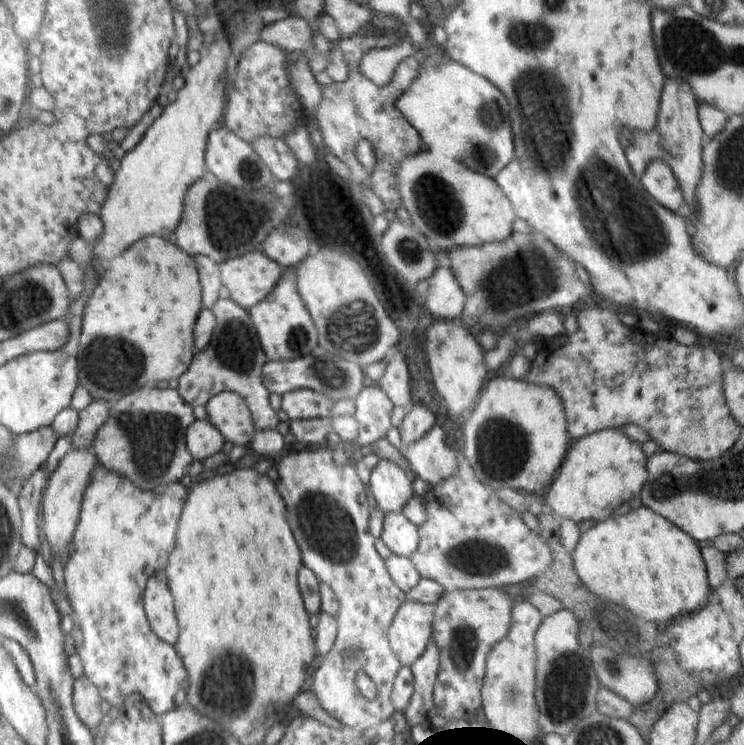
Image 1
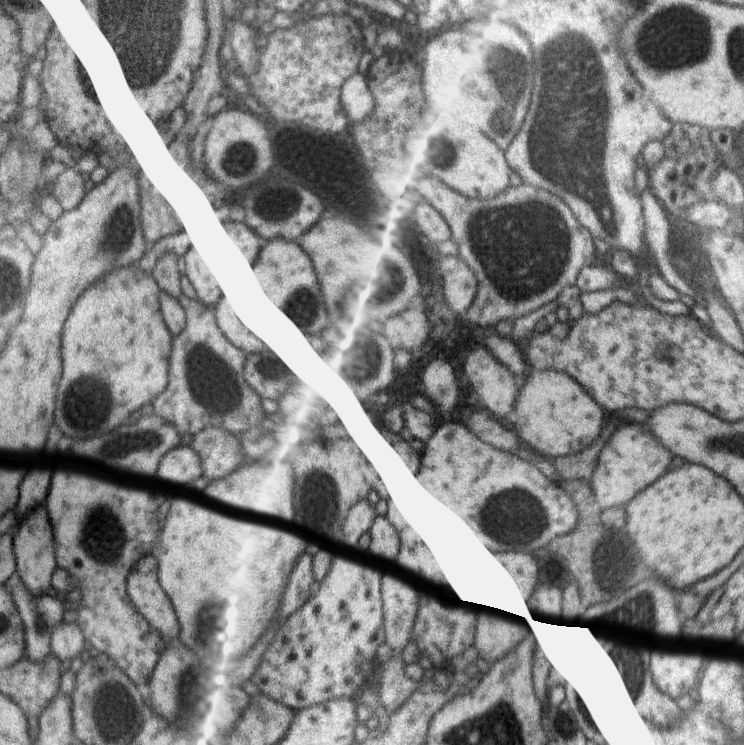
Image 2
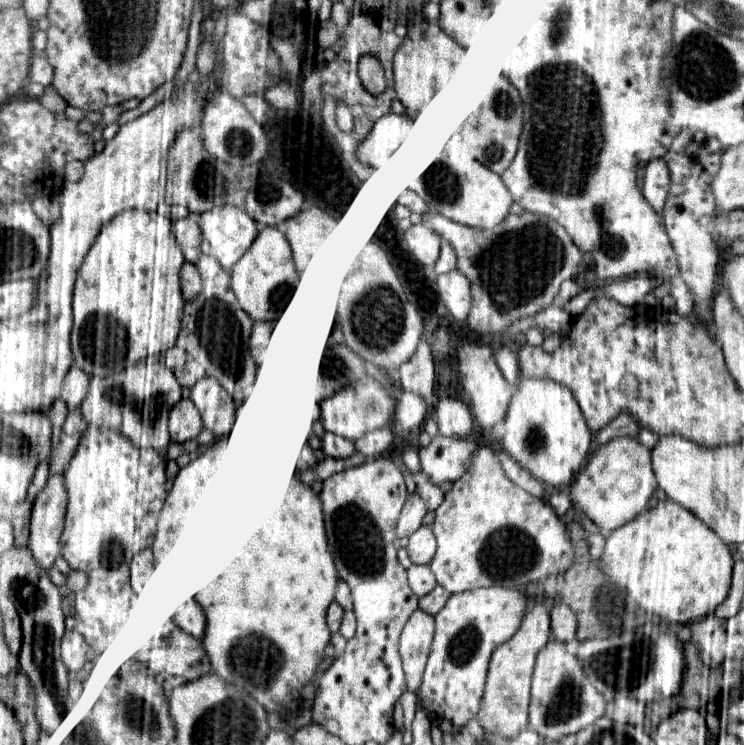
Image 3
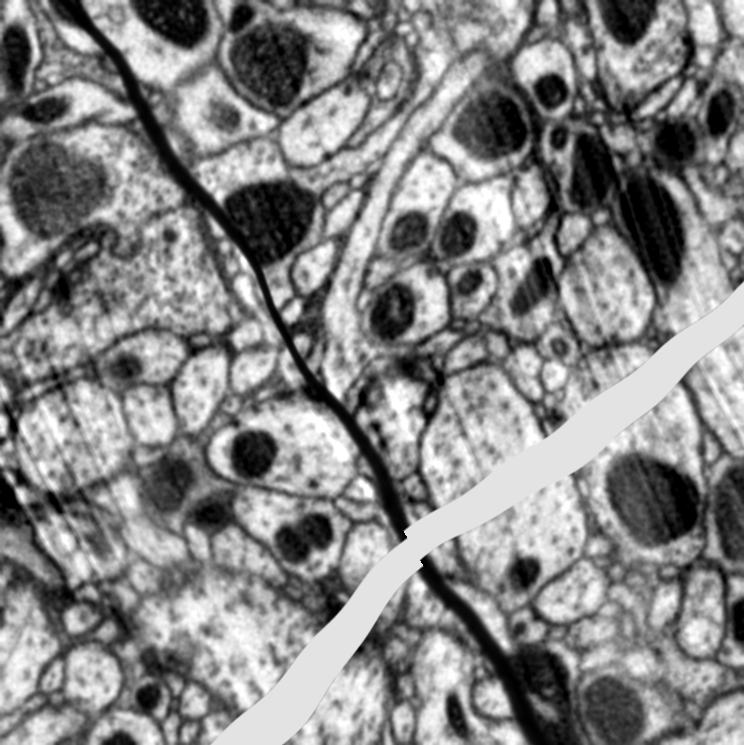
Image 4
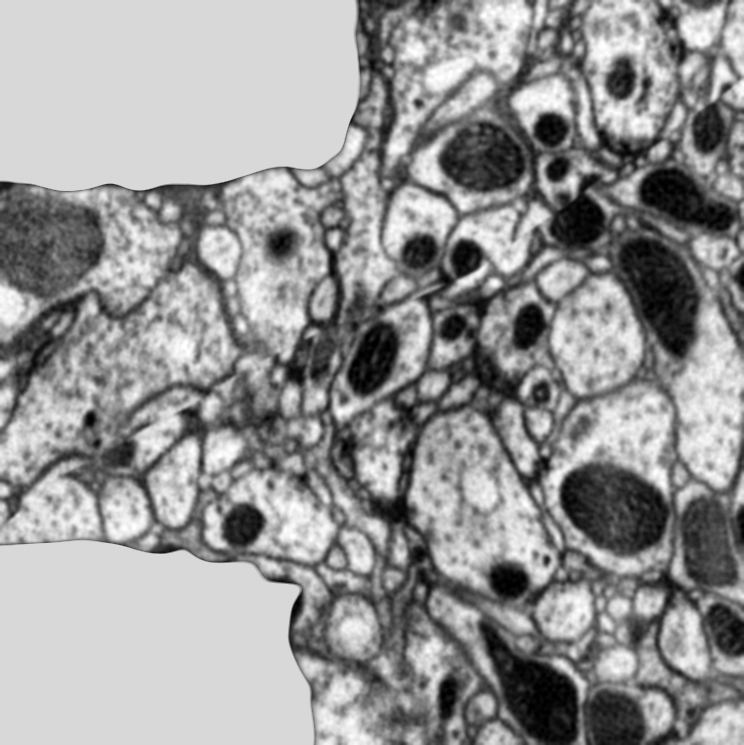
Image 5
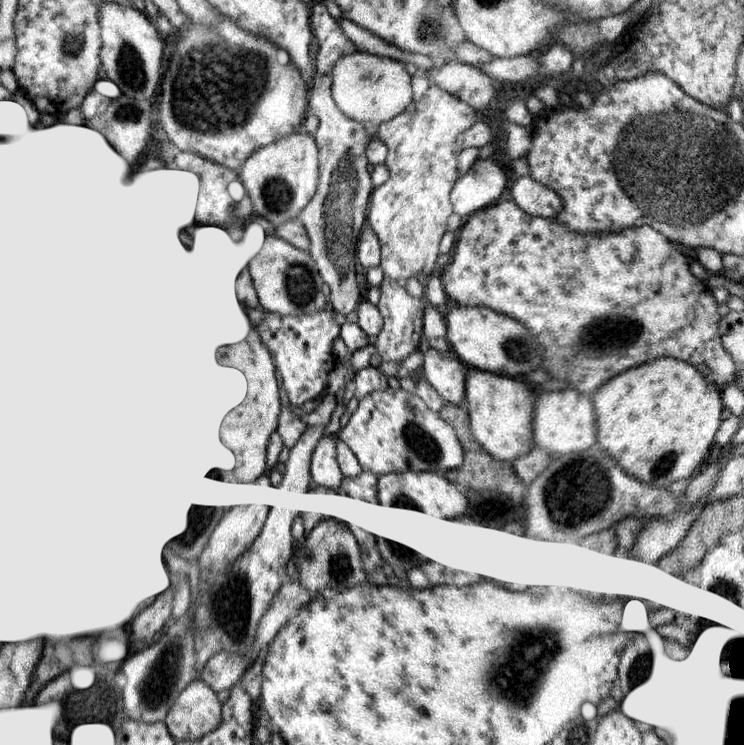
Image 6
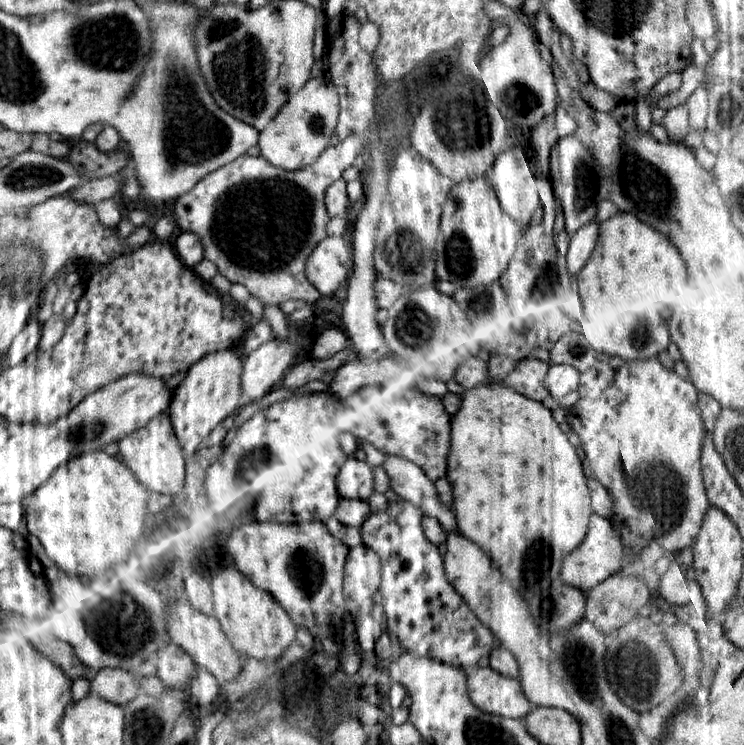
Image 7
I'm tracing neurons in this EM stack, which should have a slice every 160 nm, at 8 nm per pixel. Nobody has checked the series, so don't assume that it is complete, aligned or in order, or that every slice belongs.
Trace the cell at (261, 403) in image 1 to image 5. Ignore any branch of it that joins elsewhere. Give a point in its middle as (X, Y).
(514, 324)

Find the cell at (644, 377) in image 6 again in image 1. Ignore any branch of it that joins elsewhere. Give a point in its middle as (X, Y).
(642, 561)

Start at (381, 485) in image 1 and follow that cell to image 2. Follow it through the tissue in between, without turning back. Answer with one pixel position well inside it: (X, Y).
(360, 518)

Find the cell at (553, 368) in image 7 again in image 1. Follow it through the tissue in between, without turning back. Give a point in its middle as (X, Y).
(203, 440)

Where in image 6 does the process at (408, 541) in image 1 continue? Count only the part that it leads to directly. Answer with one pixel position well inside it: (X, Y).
(325, 470)

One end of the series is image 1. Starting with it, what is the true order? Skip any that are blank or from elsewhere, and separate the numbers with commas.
1, 3, 2, 7, 4, 5, 6

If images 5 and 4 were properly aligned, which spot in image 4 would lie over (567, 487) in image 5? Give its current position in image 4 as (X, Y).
(603, 466)

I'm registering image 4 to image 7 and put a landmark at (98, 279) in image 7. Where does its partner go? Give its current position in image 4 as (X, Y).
(120, 229)

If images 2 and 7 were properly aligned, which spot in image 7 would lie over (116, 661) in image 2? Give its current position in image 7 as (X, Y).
(625, 617)

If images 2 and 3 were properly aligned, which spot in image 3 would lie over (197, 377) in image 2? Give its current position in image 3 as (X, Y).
(197, 331)

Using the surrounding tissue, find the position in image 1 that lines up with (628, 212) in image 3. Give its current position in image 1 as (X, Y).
(633, 221)

